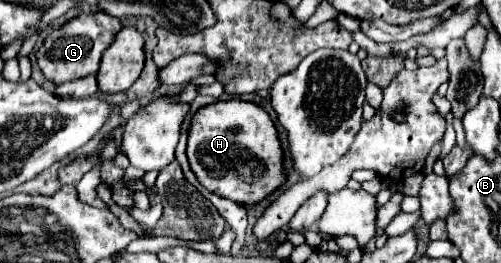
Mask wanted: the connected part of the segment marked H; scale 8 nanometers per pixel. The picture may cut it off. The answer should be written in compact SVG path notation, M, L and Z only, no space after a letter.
M239 98L219 100L203 106L191 120L187 158L201 184L223 198L239 204L257 204L287 180L283 146L269 114L255 102Z

